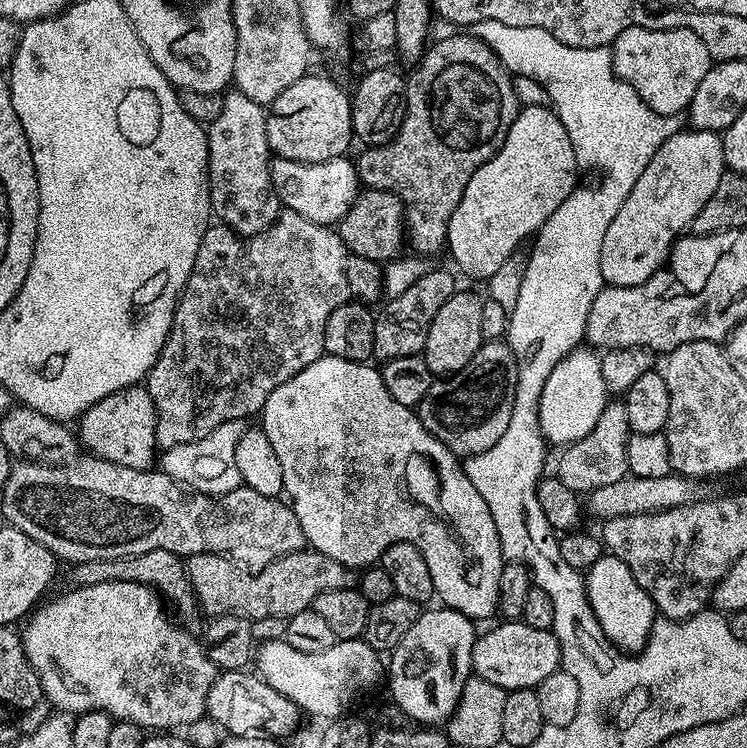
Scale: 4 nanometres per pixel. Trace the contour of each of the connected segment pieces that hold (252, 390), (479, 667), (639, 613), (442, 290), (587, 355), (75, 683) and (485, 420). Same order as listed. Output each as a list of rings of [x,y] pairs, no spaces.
[[[287,210],[281,211],[280,217],[265,232],[259,232],[247,238],[237,236],[233,228],[229,228],[227,224],[213,223],[204,231],[202,242],[198,246],[198,254],[194,258],[194,266],[190,270],[190,278],[182,290],[179,302],[176,303],[168,337],[146,377],[146,387],[156,407],[157,445],[167,450],[174,446],[198,442],[198,438],[206,438],[210,430],[222,426],[222,422],[247,421],[248,416],[254,415],[255,412],[256,415],[263,413],[266,398],[270,398],[270,394],[274,394],[274,390],[278,390],[282,382],[286,382],[294,374],[310,366],[319,356],[325,355],[324,335],[326,334],[326,322],[330,322],[330,314],[334,314],[334,310],[338,310],[338,306],[343,304],[359,302],[371,305],[372,300],[381,299],[383,291],[384,274],[381,265],[375,260],[354,254],[354,250],[346,246],[346,242],[340,237],[335,227],[310,222],[310,218],[302,218],[302,214]]]
[[[523,619],[493,623],[489,632],[481,631],[473,642],[472,669],[475,675],[506,689],[535,689],[542,678],[561,671],[560,643],[551,628],[535,628]]]
[[[606,552],[585,573],[585,592],[592,613],[598,618],[604,636],[613,647],[626,654],[635,654],[644,648],[656,619],[655,604],[638,584],[626,566],[616,555]]]
[[[435,268],[422,274],[402,294],[389,299],[381,312],[375,313],[372,356],[378,358],[377,361],[418,356],[423,353],[426,334],[430,334],[430,322],[434,322],[434,314],[438,314],[438,310],[442,310],[442,302],[446,302],[446,298],[450,298],[458,290],[458,284],[450,273]]]
[[[577,346],[554,366],[554,370],[550,370],[550,378],[546,378],[546,386],[542,386],[538,402],[540,433],[552,446],[578,442],[586,438],[590,430],[594,430],[594,422],[598,422],[598,417],[609,402],[610,393],[602,378],[600,356],[591,347]]]
[[[103,580],[97,584],[72,586],[69,592],[64,592],[61,596],[54,597],[53,600],[47,600],[45,599],[27,617],[26,623],[23,625],[25,628],[22,628],[22,639],[26,650],[26,658],[30,662],[30,666],[34,666],[34,670],[42,682],[44,700],[56,707],[53,709],[64,714],[104,712],[107,716],[112,717],[113,721],[125,720],[145,730],[180,730],[201,719],[207,713],[207,694],[209,694],[210,688],[218,675],[216,663],[208,657],[205,645],[201,641],[199,644],[192,637],[195,635],[187,627],[181,626],[171,615],[168,617],[164,613],[164,608],[166,609],[165,601],[160,593],[151,588],[149,584],[139,584],[133,580]]]
[[[503,339],[489,340],[481,344],[474,358],[470,358],[462,371],[433,379],[430,390],[426,390],[426,398],[422,398],[418,415],[424,428],[455,452],[457,457],[467,458],[482,454],[482,450],[490,450],[490,446],[494,446],[494,442],[498,442],[498,438],[502,438],[503,432],[506,431],[506,426],[510,423],[510,410],[514,410],[515,389],[516,359],[512,347]]]

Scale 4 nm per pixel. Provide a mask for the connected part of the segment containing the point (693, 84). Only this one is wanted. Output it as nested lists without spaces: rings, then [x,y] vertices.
[[[685,28],[622,30],[622,34],[618,34],[616,41],[610,45],[610,51],[616,76],[634,86],[642,102],[663,116],[675,116],[687,109],[694,98],[694,90],[698,90],[698,82],[706,78],[714,63],[702,38],[698,38],[694,30]]]

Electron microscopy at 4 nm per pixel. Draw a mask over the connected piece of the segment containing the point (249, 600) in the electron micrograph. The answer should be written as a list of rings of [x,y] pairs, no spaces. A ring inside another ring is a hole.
[[[311,550],[291,552],[259,570],[245,570],[228,557],[217,556],[214,552],[187,557],[186,567],[200,611],[208,618],[246,616],[251,621],[262,618],[287,620],[289,616],[309,611],[318,594],[351,588],[354,584],[353,569],[342,566],[342,562],[334,562],[334,558],[326,558],[326,554]]]

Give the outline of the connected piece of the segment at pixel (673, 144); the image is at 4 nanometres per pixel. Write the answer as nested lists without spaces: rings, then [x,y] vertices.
[[[681,130],[666,138],[650,158],[650,166],[638,174],[634,190],[618,206],[618,214],[602,238],[600,265],[608,286],[638,286],[665,267],[664,259],[677,240],[691,229],[698,210],[710,202],[726,171],[724,142],[717,133]]]

